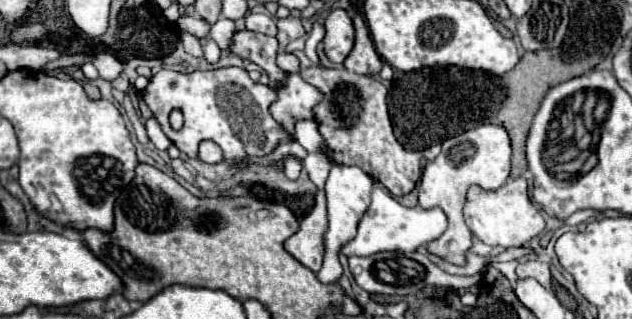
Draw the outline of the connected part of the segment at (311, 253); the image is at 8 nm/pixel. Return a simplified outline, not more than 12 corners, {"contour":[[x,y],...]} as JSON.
{"contour":[[326,197],[302,219],[286,251],[318,273],[328,229]]}

